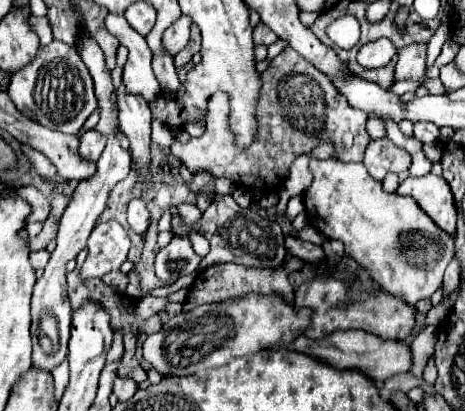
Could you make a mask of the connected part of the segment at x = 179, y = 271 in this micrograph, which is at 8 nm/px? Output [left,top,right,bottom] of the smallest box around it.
[155,238,201,284]

